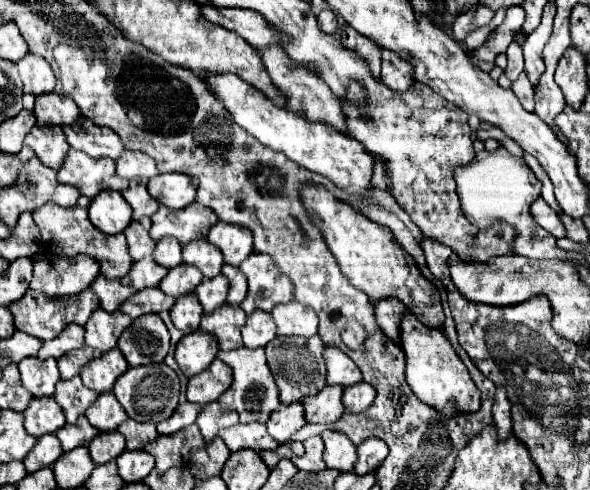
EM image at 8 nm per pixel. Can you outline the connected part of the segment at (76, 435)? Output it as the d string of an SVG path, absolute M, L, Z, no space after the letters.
M79 416L75 424L65 424L61 430L57 430L57 438L63 446L63 452L69 452L77 446L87 446L95 436L99 434L97 428L93 428L85 416Z

